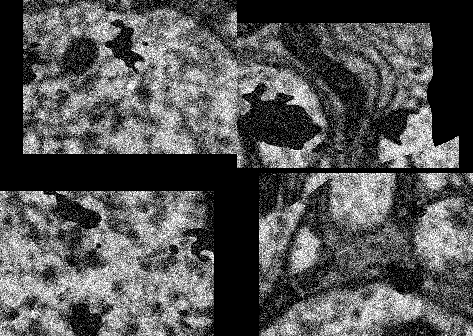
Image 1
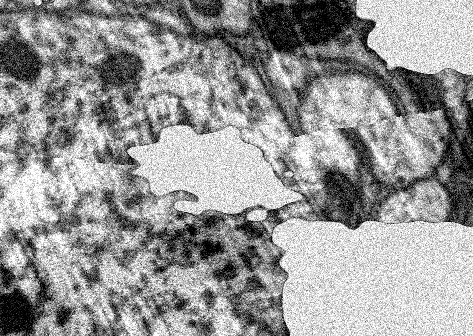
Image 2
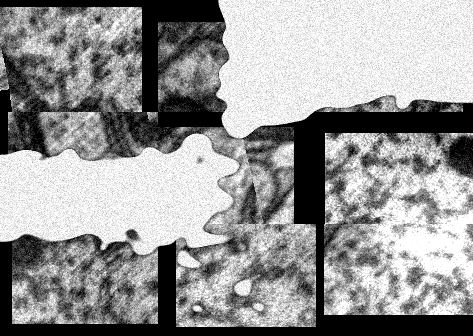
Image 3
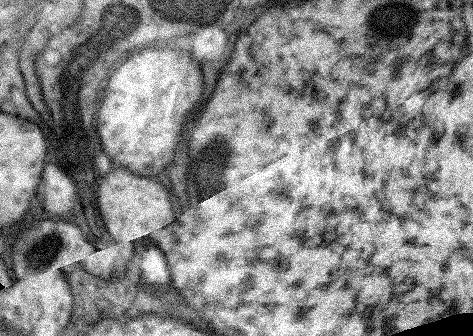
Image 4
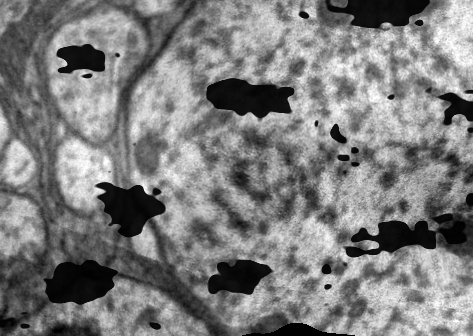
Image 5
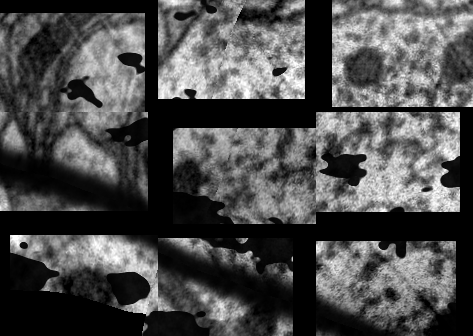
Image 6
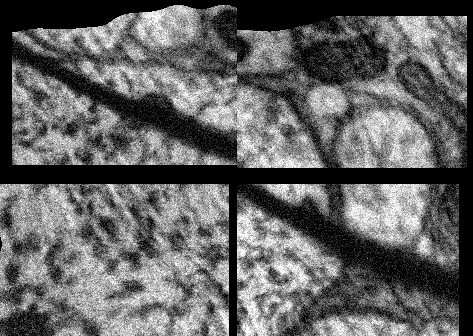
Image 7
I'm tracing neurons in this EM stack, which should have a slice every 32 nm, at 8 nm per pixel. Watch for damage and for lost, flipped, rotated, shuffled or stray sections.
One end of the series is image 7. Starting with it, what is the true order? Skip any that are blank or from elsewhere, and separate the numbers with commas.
7, 4, 2, 3, 1, 6, 5

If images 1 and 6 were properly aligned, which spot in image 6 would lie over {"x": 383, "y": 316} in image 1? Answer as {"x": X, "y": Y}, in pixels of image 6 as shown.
{"x": 114, "y": 262}

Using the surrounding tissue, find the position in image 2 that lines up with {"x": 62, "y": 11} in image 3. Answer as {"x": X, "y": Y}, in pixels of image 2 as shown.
{"x": 252, "y": 263}

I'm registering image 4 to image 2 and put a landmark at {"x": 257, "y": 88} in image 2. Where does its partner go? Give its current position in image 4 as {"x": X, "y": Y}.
{"x": 236, "y": 54}

